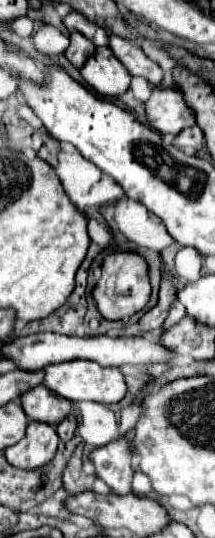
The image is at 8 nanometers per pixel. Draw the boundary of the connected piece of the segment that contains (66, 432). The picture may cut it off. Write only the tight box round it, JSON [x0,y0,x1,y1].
[56,416,76,440]

